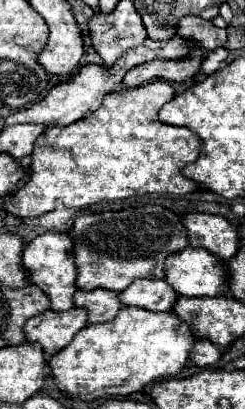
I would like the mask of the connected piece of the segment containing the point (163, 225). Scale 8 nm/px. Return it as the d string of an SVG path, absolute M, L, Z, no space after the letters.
M163 206L81 214L75 218L69 236L73 240L77 266L75 284L81 290L105 288L113 292L123 292L137 278L165 278L165 258L189 246L179 216Z

